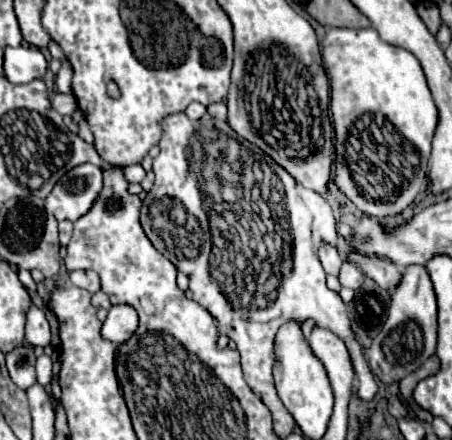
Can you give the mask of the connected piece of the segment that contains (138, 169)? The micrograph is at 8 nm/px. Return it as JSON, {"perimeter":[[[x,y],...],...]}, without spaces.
{"perimeter":[[[126,165],[126,167],[122,167],[122,173],[124,173],[128,183],[140,183],[144,179],[144,175],[146,175],[142,165]]]}

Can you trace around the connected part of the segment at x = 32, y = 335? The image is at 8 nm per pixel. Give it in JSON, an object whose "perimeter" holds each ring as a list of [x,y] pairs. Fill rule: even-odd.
{"perimeter":[[[30,307],[28,311],[28,321],[26,321],[26,341],[30,345],[40,345],[40,347],[46,347],[50,345],[50,325],[48,325],[48,319],[44,315],[42,309],[38,307]]]}

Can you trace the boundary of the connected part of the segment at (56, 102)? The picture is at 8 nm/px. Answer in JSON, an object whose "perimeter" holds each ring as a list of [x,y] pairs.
{"perimeter":[[[54,93],[50,97],[52,107],[60,113],[60,115],[72,115],[78,107],[76,107],[76,99],[72,95],[62,95],[62,93]]]}

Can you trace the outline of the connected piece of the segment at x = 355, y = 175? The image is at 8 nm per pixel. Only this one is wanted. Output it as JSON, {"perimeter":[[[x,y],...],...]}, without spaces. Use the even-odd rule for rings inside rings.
{"perimeter":[[[372,27],[328,29],[322,41],[322,59],[332,85],[330,113],[336,133],[334,183],[360,211],[376,217],[398,215],[412,203],[426,183],[426,167],[436,129],[436,105],[432,103],[424,71],[420,71],[420,63],[410,51],[384,43]]]}

